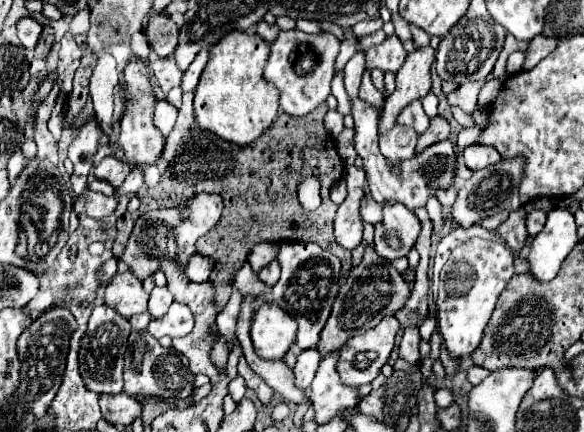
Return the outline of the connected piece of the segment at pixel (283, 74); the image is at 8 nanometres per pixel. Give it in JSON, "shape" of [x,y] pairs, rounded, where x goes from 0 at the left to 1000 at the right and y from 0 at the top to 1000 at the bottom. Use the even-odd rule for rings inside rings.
{"shape":[[[497,67],[497,72],[479,72],[473,95],[462,100],[462,132],[452,160],[452,183],[459,192],[466,192],[469,201],[476,201],[479,211],[479,248],[486,262],[514,271],[514,266],[527,266],[534,262],[545,243],[551,243],[558,234],[558,225],[565,220],[565,188],[572,178],[572,150],[575,150],[575,132],[582,123],[582,95],[579,86],[572,86],[568,76],[521,76],[514,67]],[[510,104],[534,104],[538,113],[545,113],[545,141],[541,150],[521,169],[510,174],[507,169],[507,113]]]}

